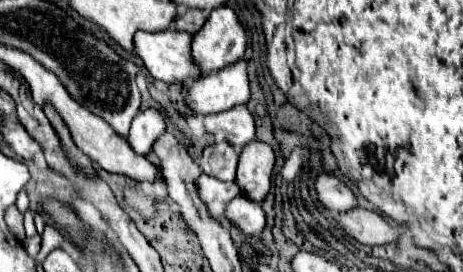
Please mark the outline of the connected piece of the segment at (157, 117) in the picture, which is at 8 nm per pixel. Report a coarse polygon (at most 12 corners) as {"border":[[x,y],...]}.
{"border":[[149,107],[135,115],[127,137],[145,155],[165,131],[165,115]]}

